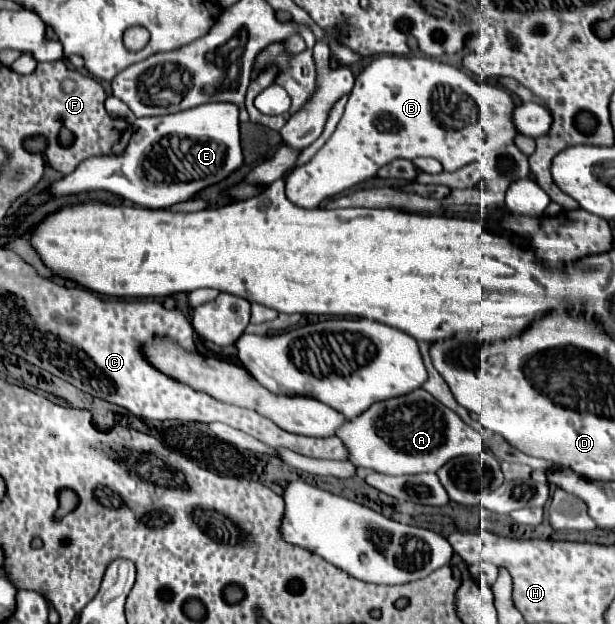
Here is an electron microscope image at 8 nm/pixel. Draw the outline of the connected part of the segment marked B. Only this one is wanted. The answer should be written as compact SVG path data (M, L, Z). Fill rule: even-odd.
M383 55L375 57L355 79L353 91L349 95L349 101L345 105L345 113L331 135L331 139L321 147L321 151L309 161L307 165L295 167L287 173L287 199L303 209L317 209L325 199L355 187L357 183L363 183L377 175L377 171L385 165L389 165L395 159L417 159L417 157L433 157L441 161L445 171L457 171L463 165L469 165L473 161L479 161L481 155L495 147L505 147L509 141L515 141L517 127L513 123L513 109L515 103L511 95L497 85L491 85L487 81L473 79L463 69L457 69L453 65L441 63L431 57L409 57L409 55ZM457 93L469 95L477 105L477 123L465 125L459 129L459 115L451 115L449 103L457 103Z

